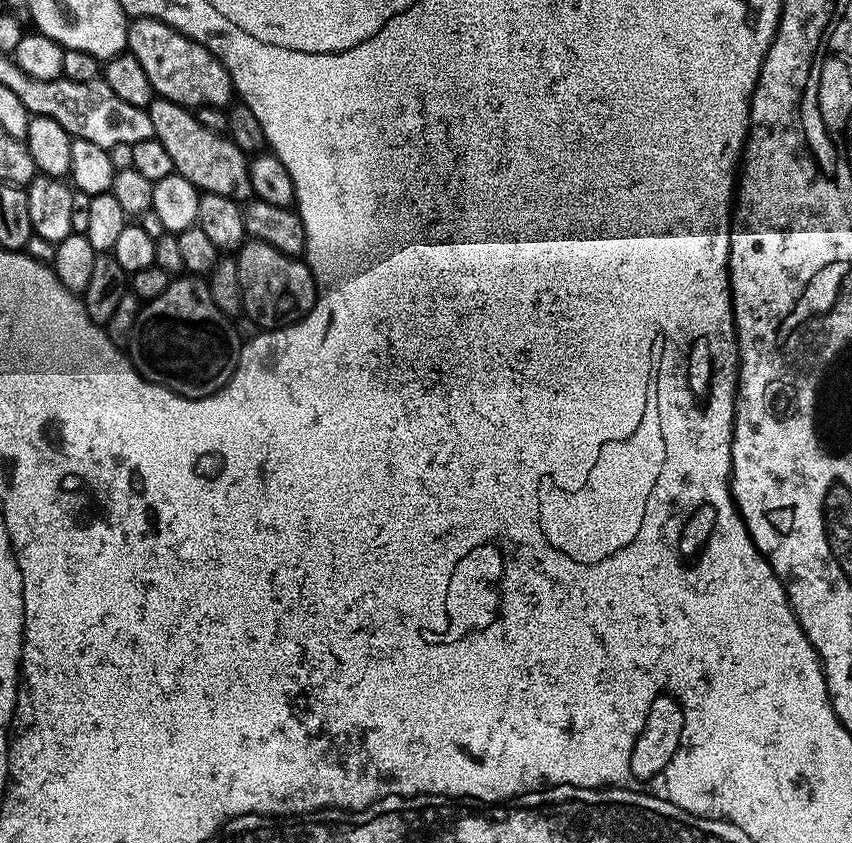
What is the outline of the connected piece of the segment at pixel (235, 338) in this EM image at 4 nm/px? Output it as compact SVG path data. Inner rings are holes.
M180 274L169 279L166 290L162 290L158 298L147 301L141 307L134 322L132 337L128 339L126 352L144 379L163 388L169 388L179 396L197 400L222 390L222 386L226 386L234 374L240 357L242 336L236 333L232 323L227 314L218 310L214 298L210 298L207 279L191 274Z

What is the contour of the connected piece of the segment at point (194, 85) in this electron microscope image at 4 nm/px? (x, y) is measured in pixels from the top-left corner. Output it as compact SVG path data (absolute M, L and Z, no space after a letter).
M149 16L133 19L128 25L127 51L146 70L153 93L189 110L227 109L234 100L232 79L222 62L206 46L182 34L177 28L151 20Z

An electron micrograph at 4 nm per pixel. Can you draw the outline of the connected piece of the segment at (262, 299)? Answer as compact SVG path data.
M249 239L239 249L235 261L238 282L242 290L242 312L243 315L248 315L257 324L255 326L257 329L284 328L287 324L297 324L315 306L316 279L312 277L312 271L303 259L282 254L278 250L274 250L274 246L261 240Z

